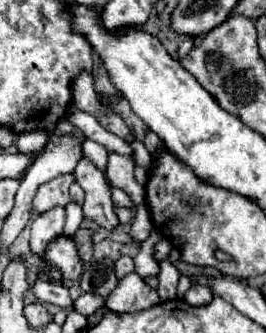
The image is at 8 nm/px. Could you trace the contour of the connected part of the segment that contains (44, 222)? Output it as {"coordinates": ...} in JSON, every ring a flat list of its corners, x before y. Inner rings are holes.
{"coordinates":[[65,208,47,210,39,214,39,218,32,223,29,246,37,258,43,260,45,248,61,234,63,224,65,224]]}

